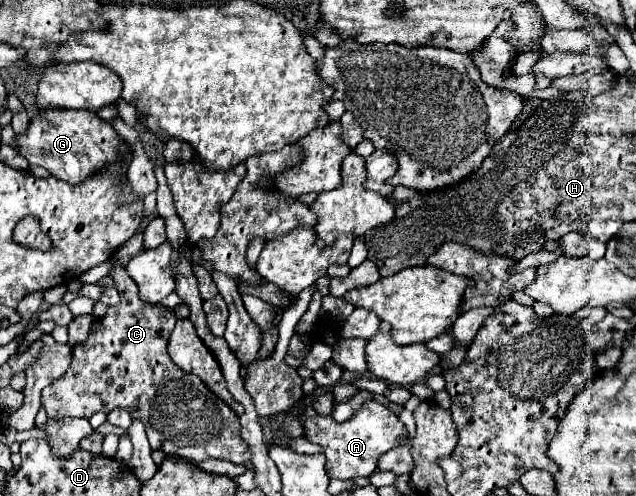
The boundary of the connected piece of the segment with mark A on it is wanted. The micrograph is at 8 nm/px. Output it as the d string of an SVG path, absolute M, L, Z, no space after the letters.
M370 400L350 420L342 424L336 422L332 416L310 416L304 424L304 436L324 448L326 470L330 478L346 480L360 476L368 478L374 472L378 458L388 450L400 446L400 438L408 438L408 430L402 420L394 416L388 408Z

